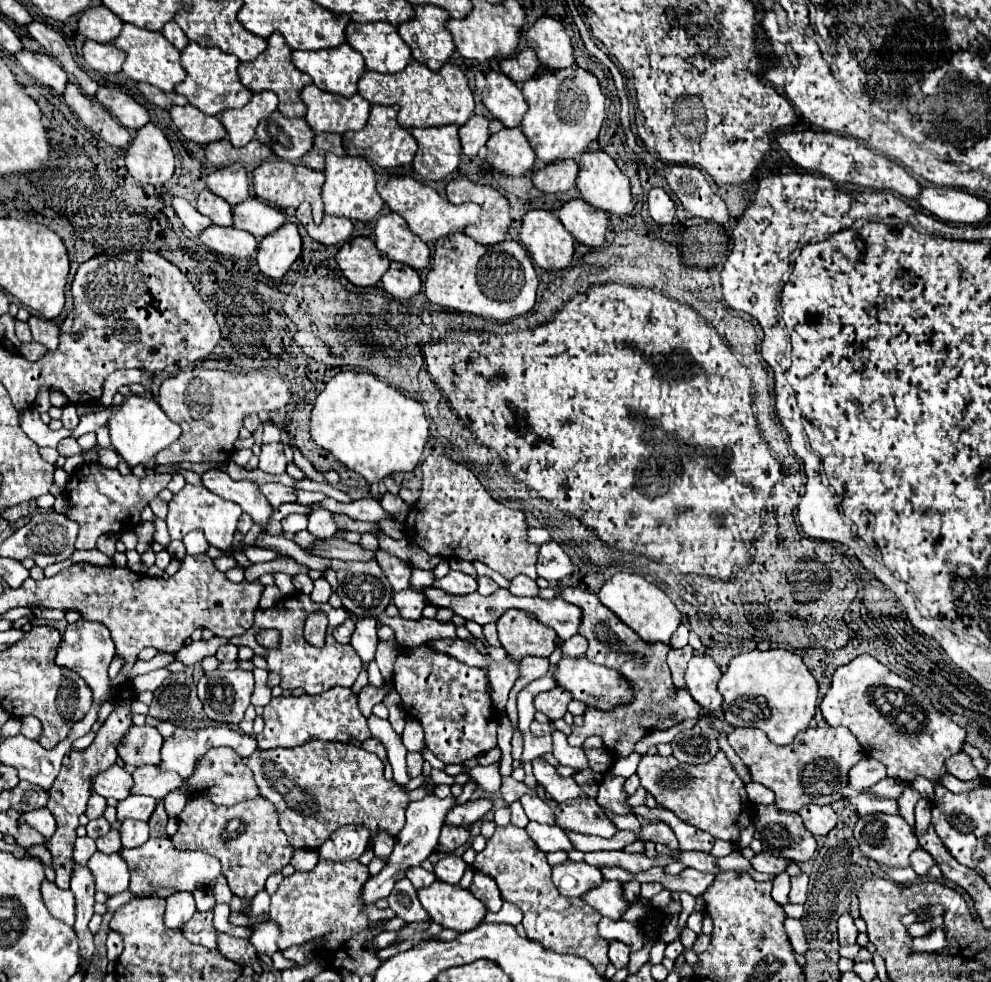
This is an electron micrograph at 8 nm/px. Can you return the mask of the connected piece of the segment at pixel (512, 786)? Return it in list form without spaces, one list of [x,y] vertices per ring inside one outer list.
[[[513,777],[503,779],[503,785],[501,785],[501,797],[503,797],[507,803],[513,803],[513,801],[521,799],[523,793],[529,793],[529,789],[525,787],[525,783],[515,781]]]

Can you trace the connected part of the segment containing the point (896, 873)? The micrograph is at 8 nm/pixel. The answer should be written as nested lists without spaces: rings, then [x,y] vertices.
[[[879,865],[879,867],[889,875],[891,881],[901,883],[901,885],[913,885],[913,883],[917,883],[921,879],[911,867],[905,867],[905,869],[885,869],[885,865]]]

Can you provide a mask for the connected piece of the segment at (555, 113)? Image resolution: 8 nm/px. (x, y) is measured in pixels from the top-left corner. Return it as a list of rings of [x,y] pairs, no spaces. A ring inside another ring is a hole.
[[[577,65],[557,71],[541,69],[535,77],[523,83],[521,91],[529,103],[521,129],[543,163],[553,163],[557,157],[577,159],[579,153],[583,153],[589,143],[597,139],[605,119],[605,95],[601,93],[599,81],[591,71]]]

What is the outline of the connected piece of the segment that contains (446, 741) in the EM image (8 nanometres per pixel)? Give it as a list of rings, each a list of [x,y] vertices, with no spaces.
[[[419,645],[413,649],[405,647],[397,655],[395,667],[393,667],[393,685],[395,685],[397,693],[401,695],[403,709],[423,725],[425,745],[445,765],[459,765],[465,759],[477,757],[477,755],[481,755],[481,753],[485,753],[497,745],[499,721],[495,721],[485,683],[487,683],[485,673],[479,667],[469,667],[447,653],[439,653],[439,651],[431,649],[429,645]]]

